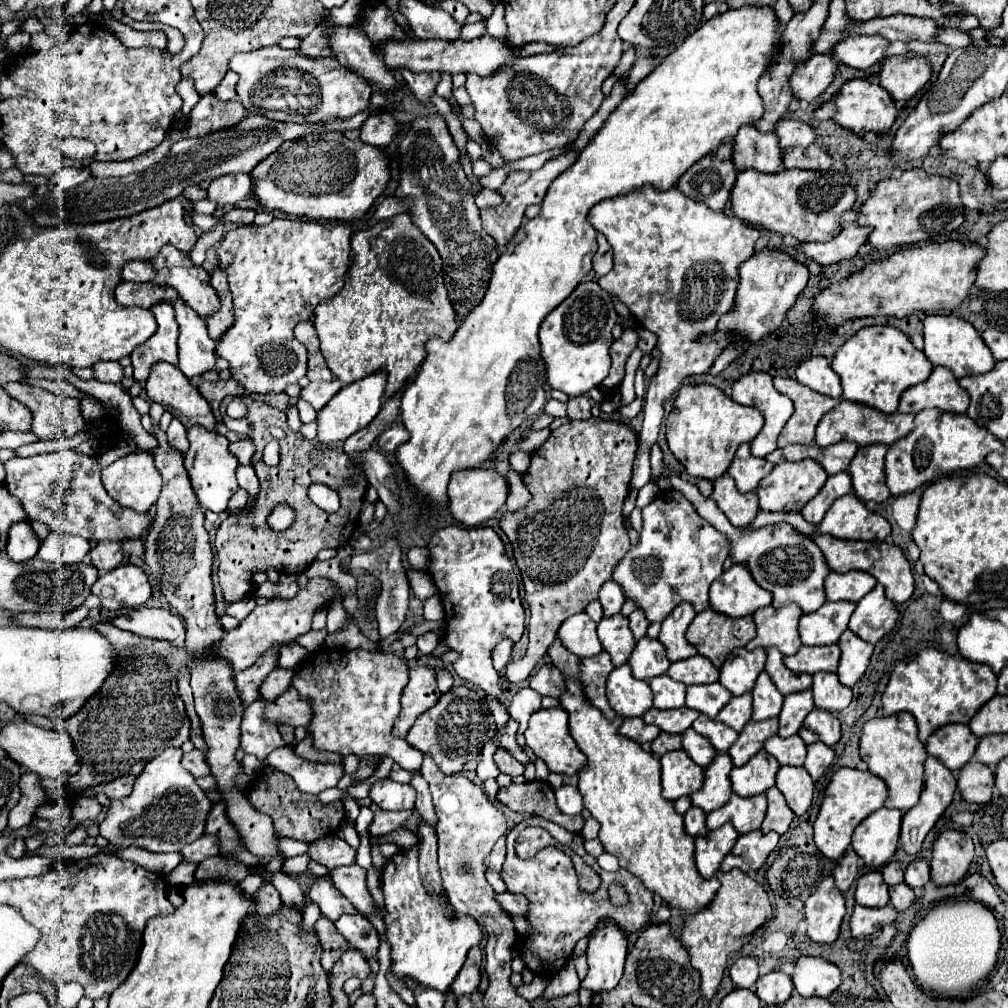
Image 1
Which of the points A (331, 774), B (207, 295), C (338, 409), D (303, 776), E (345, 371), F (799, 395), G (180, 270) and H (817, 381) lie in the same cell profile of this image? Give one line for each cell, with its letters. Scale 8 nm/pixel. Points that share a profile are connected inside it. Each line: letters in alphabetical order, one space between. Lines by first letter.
A D
B G
C
E
F
H

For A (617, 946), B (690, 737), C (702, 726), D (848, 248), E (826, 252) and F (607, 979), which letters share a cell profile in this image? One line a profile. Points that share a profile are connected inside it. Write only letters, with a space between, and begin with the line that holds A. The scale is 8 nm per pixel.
A F
B
C
D E

